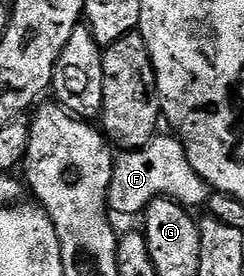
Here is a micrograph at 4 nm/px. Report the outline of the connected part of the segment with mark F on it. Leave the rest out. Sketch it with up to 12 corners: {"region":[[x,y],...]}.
{"region":[[179,137],[113,159],[107,202],[137,217],[155,199],[203,207],[211,188]]}

